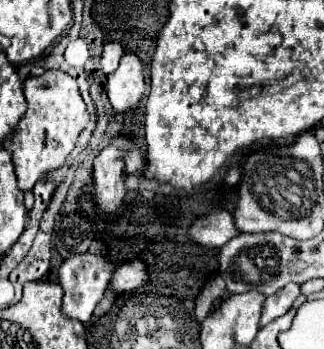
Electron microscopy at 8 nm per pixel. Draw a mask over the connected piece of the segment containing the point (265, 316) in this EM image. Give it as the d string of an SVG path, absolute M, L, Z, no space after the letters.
M292 282L292 284L288 284L288 286L284 286L280 292L268 296L266 302L264 302L264 308L262 308L260 326L266 326L268 322L272 322L272 320L276 320L278 316L286 314L288 308L292 306L292 302L302 294L300 288L302 288L302 286L296 286L296 284Z

